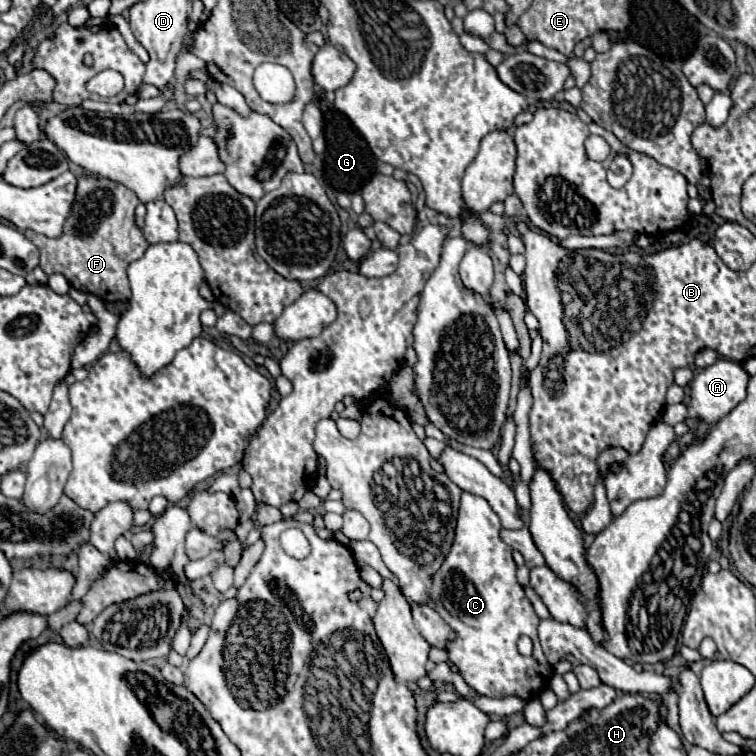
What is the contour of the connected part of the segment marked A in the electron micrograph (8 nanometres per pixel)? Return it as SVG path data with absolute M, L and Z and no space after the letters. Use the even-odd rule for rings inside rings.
M718 357L714 365L706 367L702 373L696 373L696 377L692 379L692 401L690 407L664 407L660 419L668 425L676 425L680 421L684 421L686 417L700 417L706 423L716 423L718 419L722 419L722 415L730 413L742 399L746 399L746 387L748 387L750 375L746 373L744 365L726 357Z

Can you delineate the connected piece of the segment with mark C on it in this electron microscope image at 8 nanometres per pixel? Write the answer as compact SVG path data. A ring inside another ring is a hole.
M462 493L456 537L442 567L434 573L430 597L440 617L456 633L456 637L448 641L446 651L464 681L486 697L520 697L530 701L548 687L552 665L546 661L536 633L540 619L516 581L512 547L502 541L500 529L500 519L486 499ZM520 635L528 635L534 641L534 655L524 657L518 653L516 641Z

